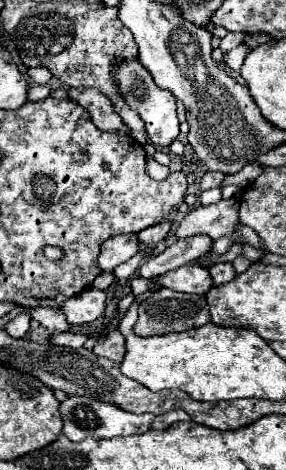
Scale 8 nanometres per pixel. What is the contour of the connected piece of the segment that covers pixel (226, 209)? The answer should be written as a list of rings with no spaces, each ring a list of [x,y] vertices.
[[[222,199],[214,205],[200,205],[192,209],[178,225],[176,237],[186,239],[194,235],[208,235],[212,241],[216,241],[224,235],[230,235],[234,241],[242,243],[234,233],[234,225],[238,221],[238,199]]]

